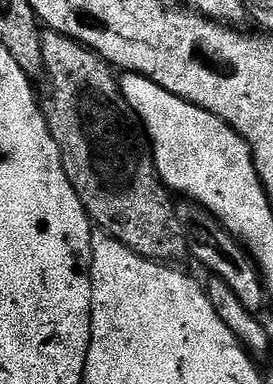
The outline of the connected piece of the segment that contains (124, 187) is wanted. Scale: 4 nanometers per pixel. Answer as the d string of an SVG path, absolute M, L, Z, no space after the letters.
M45 30L40 40L43 74L48 75L48 87L52 90L53 119L50 134L60 149L60 160L66 177L77 191L88 218L101 232L126 244L144 259L180 261L176 259L182 258L187 251L189 254L190 243L184 234L184 226L180 224L173 196L156 174L156 162L152 160L152 144L148 142L140 120L122 97L117 72L102 56L95 55L86 45L62 33Z

